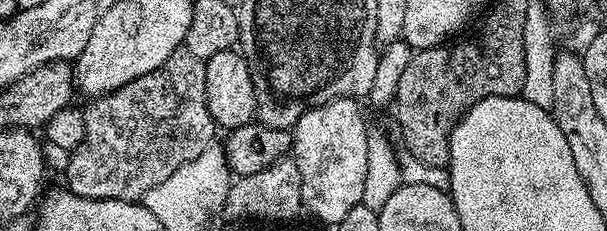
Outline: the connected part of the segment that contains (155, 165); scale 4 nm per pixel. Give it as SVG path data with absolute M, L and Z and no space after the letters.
M186 50L170 54L158 70L150 70L150 74L134 78L134 82L126 82L126 86L109 92L107 96L95 97L89 104L92 105L83 109L84 140L72 149L67 157L68 169L64 172L67 191L82 198L143 201L146 190L154 190L154 186L166 182L174 170L186 162L194 162L194 158L217 139L218 129L206 100L204 61Z

